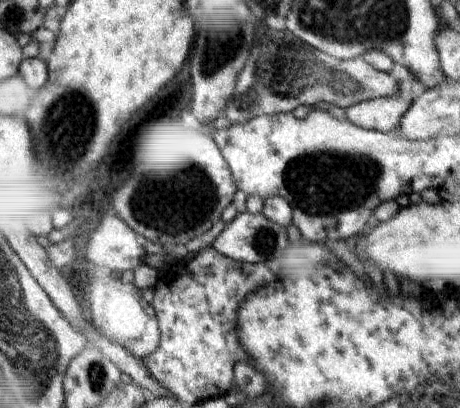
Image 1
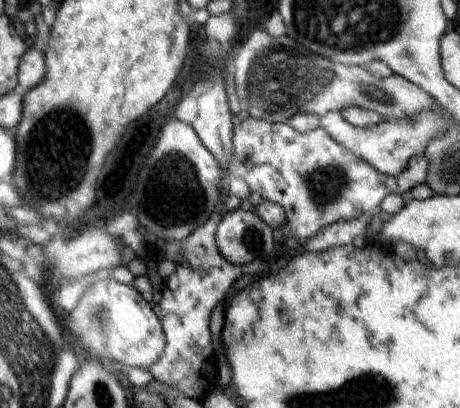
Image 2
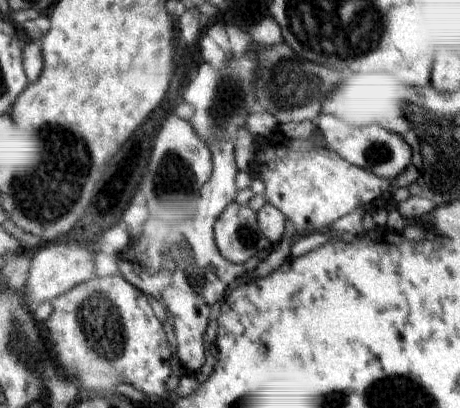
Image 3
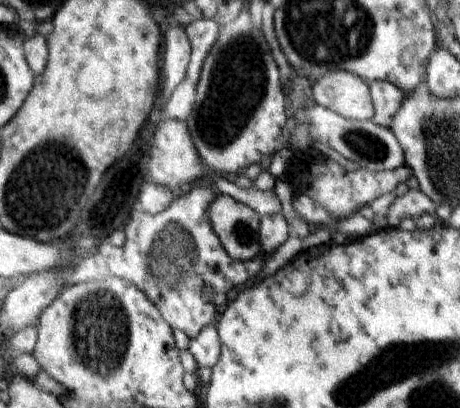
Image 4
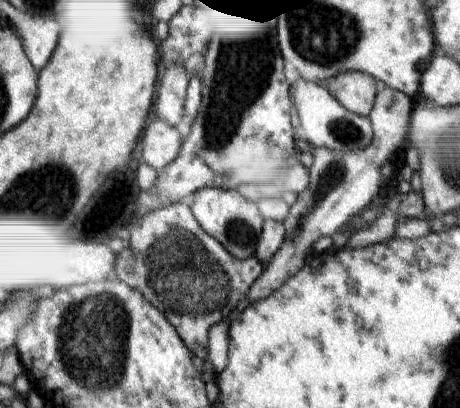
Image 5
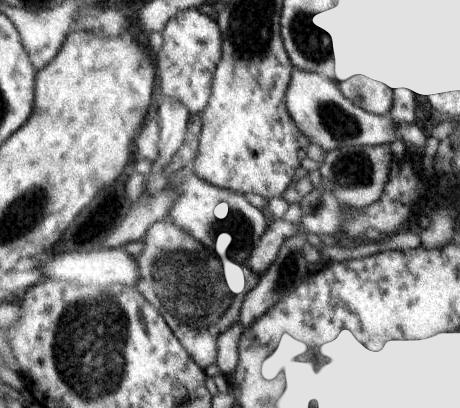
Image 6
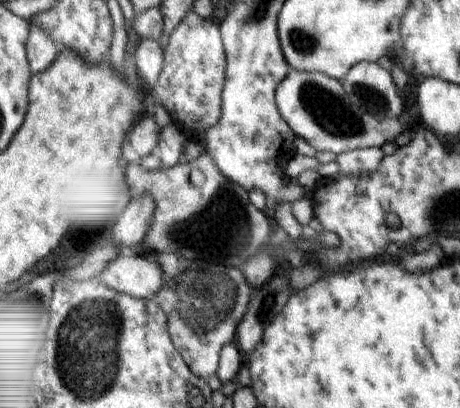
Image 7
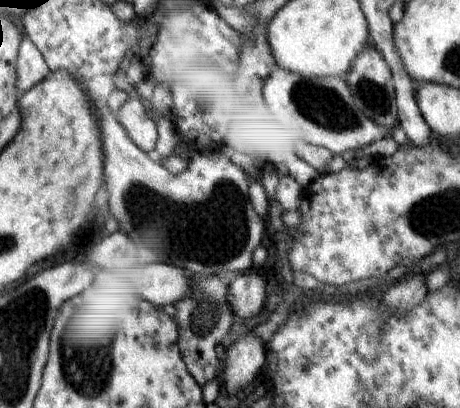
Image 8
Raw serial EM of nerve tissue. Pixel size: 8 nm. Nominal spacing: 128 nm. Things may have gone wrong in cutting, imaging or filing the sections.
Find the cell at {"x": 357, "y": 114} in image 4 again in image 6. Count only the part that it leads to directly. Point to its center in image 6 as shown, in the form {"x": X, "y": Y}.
{"x": 369, "y": 90}

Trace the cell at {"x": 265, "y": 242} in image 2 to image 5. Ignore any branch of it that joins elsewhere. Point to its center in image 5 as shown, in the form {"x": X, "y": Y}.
{"x": 237, "y": 223}

